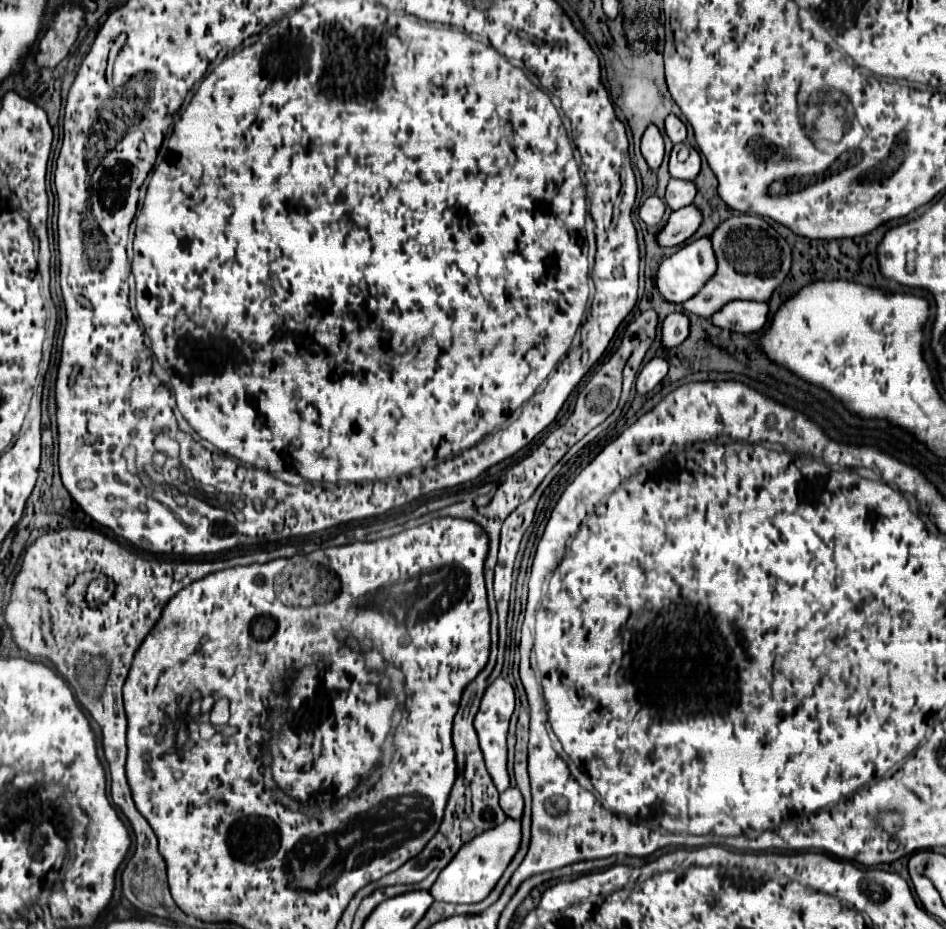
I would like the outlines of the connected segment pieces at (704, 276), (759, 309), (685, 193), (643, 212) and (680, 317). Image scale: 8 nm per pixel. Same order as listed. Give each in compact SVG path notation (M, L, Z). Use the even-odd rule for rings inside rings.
M700 238L700 240L686 244L684 248L680 248L676 254L672 254L670 258L666 258L660 264L656 284L658 284L658 290L664 296L664 300L682 304L684 300L696 296L696 292L700 292L700 288L704 288L704 284L714 274L716 274L716 256L712 252L712 242L708 238Z
M734 300L734 302L728 302L720 312L712 316L712 324L732 332L754 334L766 326L768 312L770 312L768 302Z
M672 178L668 182L666 204L672 210L680 210L680 208L692 204L694 196L696 196L696 184L694 182L690 182L690 180L686 182L686 180L680 180L680 178Z
M650 196L642 206L640 206L640 218L648 224L648 226L656 226L660 224L662 216L664 216L666 204L658 198L658 196Z
M684 312L668 314L662 324L662 344L666 348L674 348L686 340L690 332L690 320Z

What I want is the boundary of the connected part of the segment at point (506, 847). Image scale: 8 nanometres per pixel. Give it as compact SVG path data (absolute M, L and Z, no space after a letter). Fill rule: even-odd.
M506 818L496 828L490 828L488 832L482 832L480 836L466 842L458 854L452 858L452 862L440 872L436 884L430 888L430 894L438 902L450 902L450 904L478 904L482 902L498 884L504 870L520 850L522 840L522 824L520 820Z

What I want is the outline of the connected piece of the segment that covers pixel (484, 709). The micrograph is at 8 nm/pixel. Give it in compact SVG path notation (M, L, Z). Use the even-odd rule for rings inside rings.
M496 678L484 692L480 710L476 714L474 720L474 728L478 732L478 740L480 740L480 748L484 752L484 760L486 760L486 768L496 784L496 788L500 792L504 792L510 786L510 774L508 774L508 748L506 748L506 734L508 734L508 722L510 716L514 712L514 688L510 682L506 682L504 678Z

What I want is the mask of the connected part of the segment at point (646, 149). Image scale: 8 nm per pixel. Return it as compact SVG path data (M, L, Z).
M654 124L648 126L642 136L642 154L648 162L648 166L652 170L658 170L658 166L662 164L662 158L664 158L664 140L662 140L660 130Z

